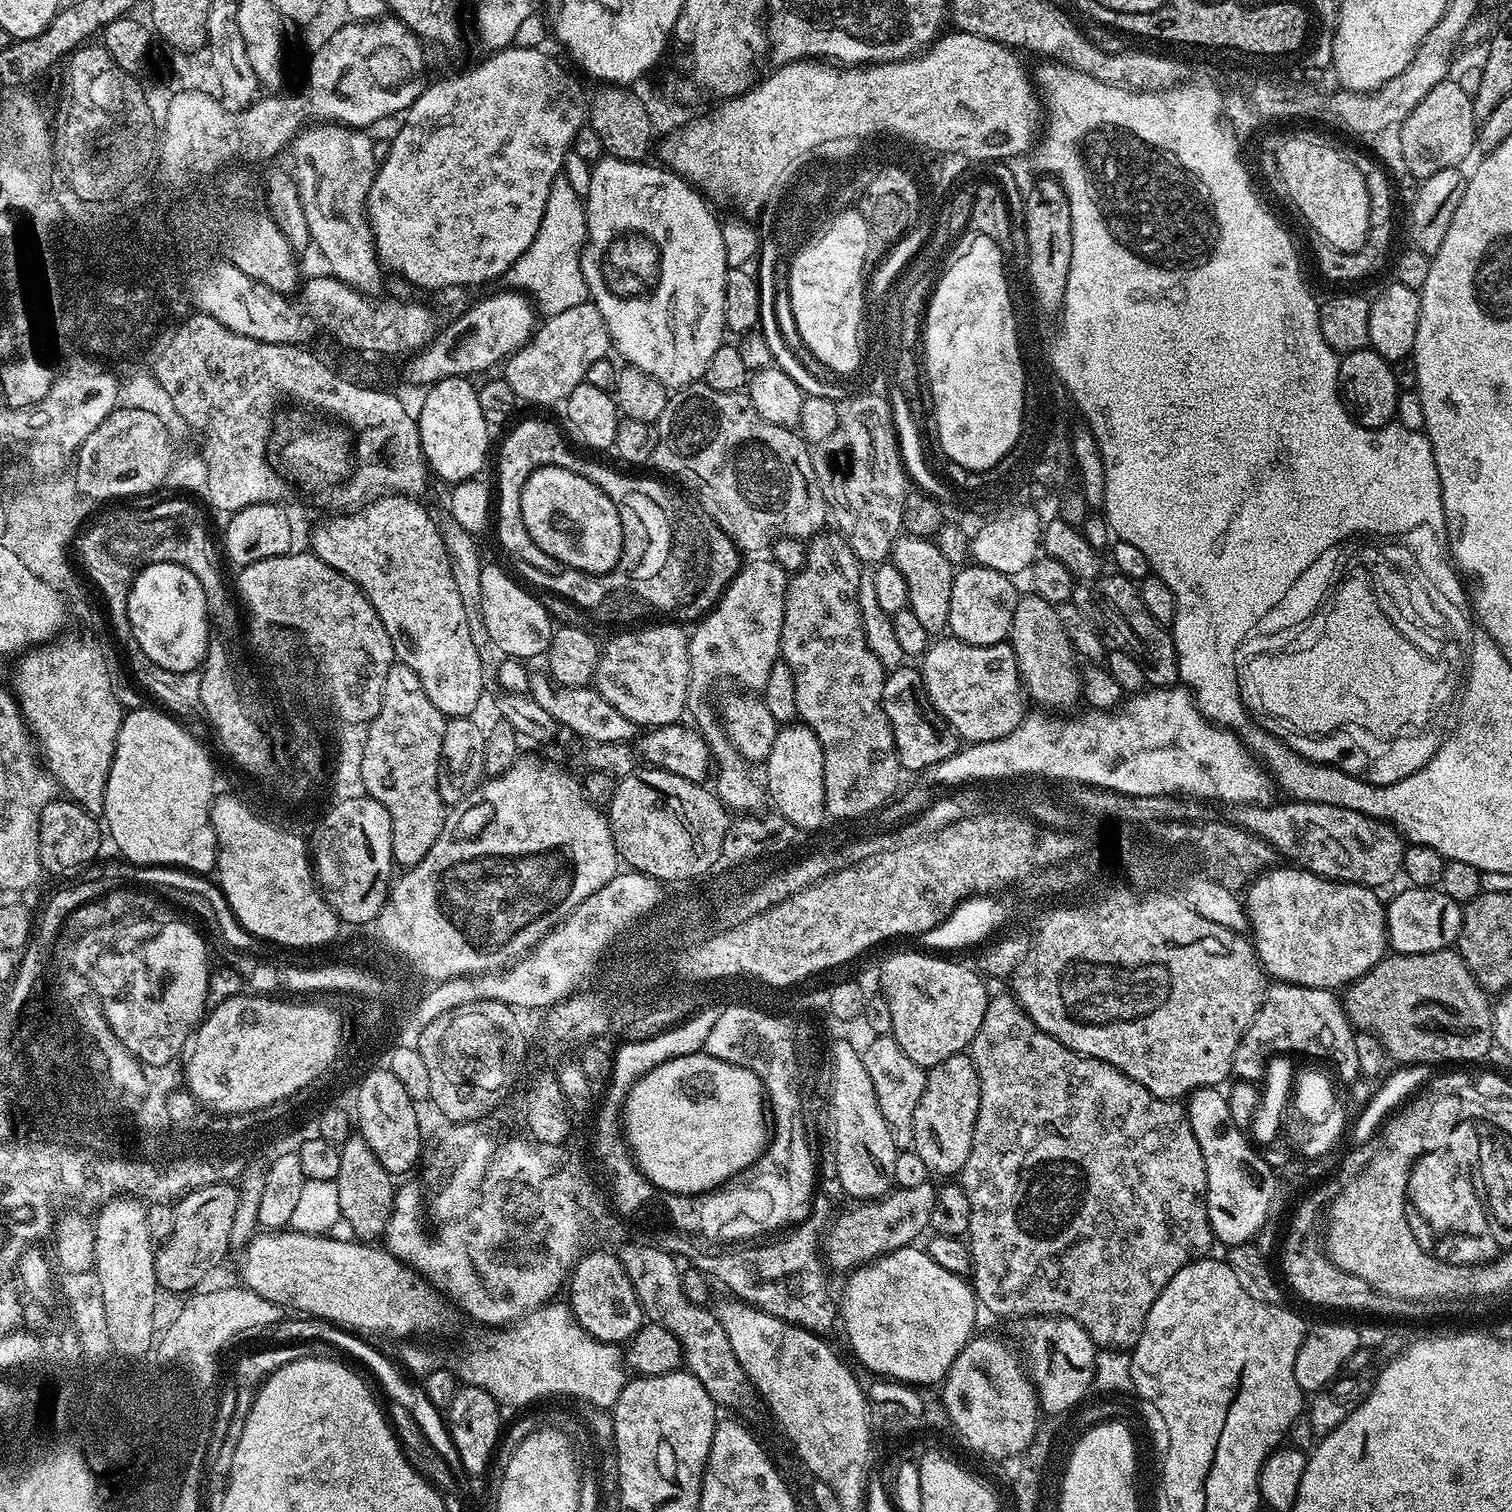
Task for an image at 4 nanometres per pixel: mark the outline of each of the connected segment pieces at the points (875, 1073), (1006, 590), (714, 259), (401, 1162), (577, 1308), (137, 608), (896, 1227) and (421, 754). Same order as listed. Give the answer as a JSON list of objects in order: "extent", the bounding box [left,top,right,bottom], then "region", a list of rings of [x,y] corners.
[{"extent":[862,1036,928,1149],"region":[[[891,1036],[871,1037],[868,1045],[863,1045],[862,1055],[866,1074],[870,1074],[870,1082],[874,1082],[874,1094],[878,1098],[878,1110],[882,1110],[882,1118],[886,1118],[886,1126],[890,1126],[890,1138],[894,1138],[897,1149],[912,1148],[914,1138],[914,1110],[918,1106],[918,1098],[922,1098],[922,1090],[926,1090],[928,1073],[925,1068],[918,1066],[898,1046]]]},{"extent":[948,566,1021,646],"region":[[[964,566],[952,577],[950,590],[950,618],[948,628],[957,640],[974,646],[1002,644],[1009,639],[1016,603],[1021,593],[1016,592],[1013,577],[1004,576],[993,568]]]},{"extent":[582,155,729,390],"region":[[[605,155],[592,164],[590,178],[590,194],[586,198],[588,214],[588,242],[584,245],[582,254],[582,272],[586,278],[586,286],[590,300],[596,304],[598,312],[605,319],[606,330],[609,331],[611,347],[631,367],[642,370],[662,382],[669,390],[684,388],[688,384],[703,381],[706,365],[714,350],[725,343],[726,329],[724,327],[724,299],[726,298],[726,274],[729,270],[726,246],[723,242],[721,221],[716,221],[714,213],[708,209],[708,204],[699,196],[697,189],[689,184],[683,176],[676,175],[667,167],[655,168],[652,162],[637,162],[634,160],[619,160]]]},{"extent":[354,1069,420,1173],"region":[[[386,1069],[372,1070],[361,1084],[363,1095],[360,1095],[354,1109],[358,1133],[369,1144],[386,1171],[389,1173],[410,1171],[416,1167],[420,1158],[416,1101],[410,1098],[410,1094],[406,1094],[406,1086],[402,1086],[402,1082],[398,1082],[398,1078],[394,1078],[394,1074]]]},{"extent":[567,1250,645,1344],"region":[[[593,1250],[581,1257],[576,1267],[571,1271],[570,1287],[567,1289],[567,1303],[571,1307],[571,1313],[577,1323],[603,1343],[617,1344],[631,1340],[632,1335],[640,1328],[645,1319],[644,1309],[640,1306],[640,1299],[636,1296],[634,1286],[630,1286],[630,1278],[626,1270],[620,1264],[617,1257],[608,1250]]]},{"extent":[128,564,209,673],"region":[[[151,564],[146,566],[142,571],[136,573],[132,581],[131,588],[128,589],[128,628],[130,636],[137,640],[137,648],[140,648],[147,655],[151,662],[156,663],[165,671],[178,673],[195,673],[204,663],[204,657],[208,655],[209,629],[207,614],[206,595],[203,594],[202,586],[194,574],[190,574],[188,568],[183,568],[177,564]]]},{"extent":[822,1183,936,1273],"region":[[[931,1183],[909,1188],[893,1187],[878,1200],[853,1203],[840,1217],[827,1225],[822,1236],[822,1260],[829,1269],[847,1273],[862,1264],[870,1264],[899,1248],[907,1248],[925,1231],[929,1231],[936,1201],[936,1188]]]},{"extent":[362,662,446,870],"region":[[[399,662],[393,663],[392,669],[386,674],[386,695],[384,701],[380,703],[378,714],[368,724],[368,737],[366,738],[366,754],[362,758],[362,782],[367,795],[373,796],[378,802],[382,802],[382,806],[386,806],[386,814],[390,814],[390,826],[392,827],[392,858],[397,865],[401,864],[401,869],[407,870],[413,868],[418,862],[422,862],[422,858],[426,858],[426,854],[430,854],[430,846],[434,846],[434,842],[438,838],[438,834],[442,834],[442,826],[446,815],[446,805],[442,802],[442,794],[438,794],[438,762],[442,754],[442,734],[446,718],[438,710],[438,706],[434,706],[434,702],[430,702],[430,698],[426,694],[426,690],[422,690],[422,682],[418,678],[418,674],[414,674],[414,670],[410,670],[404,664]]]}]

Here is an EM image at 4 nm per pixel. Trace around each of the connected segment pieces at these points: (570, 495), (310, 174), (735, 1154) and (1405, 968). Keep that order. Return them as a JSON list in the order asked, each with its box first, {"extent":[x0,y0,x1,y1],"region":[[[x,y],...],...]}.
[{"extent":[522,466,622,573],"region":[[[546,466],[526,478],[522,515],[530,538],[565,569],[606,573],[622,554],[622,522],[614,502],[594,482],[565,468]]]},{"extent":[294,123,381,295],"region":[[[329,123],[315,128],[308,139],[297,141],[302,159],[294,168],[308,232],[328,262],[331,275],[365,295],[379,295],[381,265],[367,218],[369,190],[380,165],[374,144],[370,134],[361,129]]]},{"extent":[622,1051,766,1197],"region":[[[704,1051],[692,1053],[689,1056],[674,1057],[671,1060],[663,1060],[649,1072],[644,1073],[639,1080],[632,1083],[628,1089],[628,1097],[622,1105],[622,1135],[627,1143],[628,1151],[634,1157],[635,1166],[640,1170],[653,1189],[664,1192],[672,1192],[673,1197],[698,1195],[700,1192],[710,1191],[726,1184],[734,1174],[738,1174],[744,1168],[749,1168],[763,1153],[766,1145],[766,1093],[764,1083],[750,1070],[746,1070],[737,1064],[722,1062],[713,1056],[707,1056]]]},{"extent":[1342,948,1494,1066],"region":[[[1452,948],[1434,950],[1426,954],[1385,955],[1384,959],[1379,960],[1366,974],[1362,974],[1354,983],[1347,985],[1343,989],[1342,1003],[1344,1005],[1344,1013],[1348,1015],[1348,1020],[1352,1023],[1353,1029],[1375,1036],[1376,1040],[1383,1046],[1385,1053],[1391,1059],[1393,1056],[1397,1060],[1396,1064],[1400,1066],[1411,1064],[1429,1064],[1432,1066],[1436,1064],[1435,1060],[1480,1060],[1491,1048],[1494,1048],[1494,1037],[1492,1034],[1492,1014],[1494,1008],[1490,1003],[1489,993],[1480,987],[1476,976],[1468,969],[1459,951]]]}]

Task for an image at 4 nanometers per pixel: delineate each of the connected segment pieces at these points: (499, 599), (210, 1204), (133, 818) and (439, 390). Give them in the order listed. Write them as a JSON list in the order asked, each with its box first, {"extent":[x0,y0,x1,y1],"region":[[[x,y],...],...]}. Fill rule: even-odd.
[{"extent":[481,563,554,662],"region":[[[485,563],[481,570],[482,616],[490,632],[490,638],[505,651],[508,658],[528,662],[531,656],[543,657],[547,653],[554,623],[548,612],[527,592],[523,583],[511,580],[496,564]]]},{"extent":[153,1183,239,1294],"region":[[[231,1183],[207,1185],[186,1193],[178,1201],[174,1208],[173,1233],[155,1249],[153,1262],[157,1282],[165,1293],[188,1294],[199,1289],[212,1268],[223,1262],[224,1255],[229,1255],[230,1226],[234,1226],[234,1212],[239,1202],[239,1191]]]},{"extent":[103,708,218,874],"region":[[[136,708],[132,713],[125,715],[120,721],[118,738],[116,739],[116,749],[112,765],[108,771],[108,781],[106,782],[106,798],[104,799],[103,823],[106,825],[106,832],[112,835],[112,840],[116,843],[116,848],[121,852],[123,859],[127,863],[145,866],[175,866],[177,869],[187,870],[189,873],[208,874],[216,866],[216,835],[212,825],[212,802],[218,795],[216,789],[216,772],[212,769],[212,760],[208,757],[208,752],[179,724],[176,720],[171,720],[164,712],[159,712],[156,708]]]},{"extent":[418,376,490,485],"region":[[[448,376],[425,392],[428,393],[420,404],[418,423],[429,469],[448,480],[449,485],[479,477],[488,460],[490,426],[482,418],[482,406],[478,406],[477,385],[463,376]]]}]

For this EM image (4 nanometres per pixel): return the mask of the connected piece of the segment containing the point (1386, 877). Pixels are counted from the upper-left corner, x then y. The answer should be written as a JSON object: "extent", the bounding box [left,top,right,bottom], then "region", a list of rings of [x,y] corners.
{"extent":[1235,802,1406,890],"region":[[[1284,802],[1263,808],[1263,803],[1246,804],[1235,809],[1235,823],[1271,844],[1285,861],[1345,884],[1362,884],[1380,890],[1401,871],[1406,841],[1393,825],[1329,804]]]}

